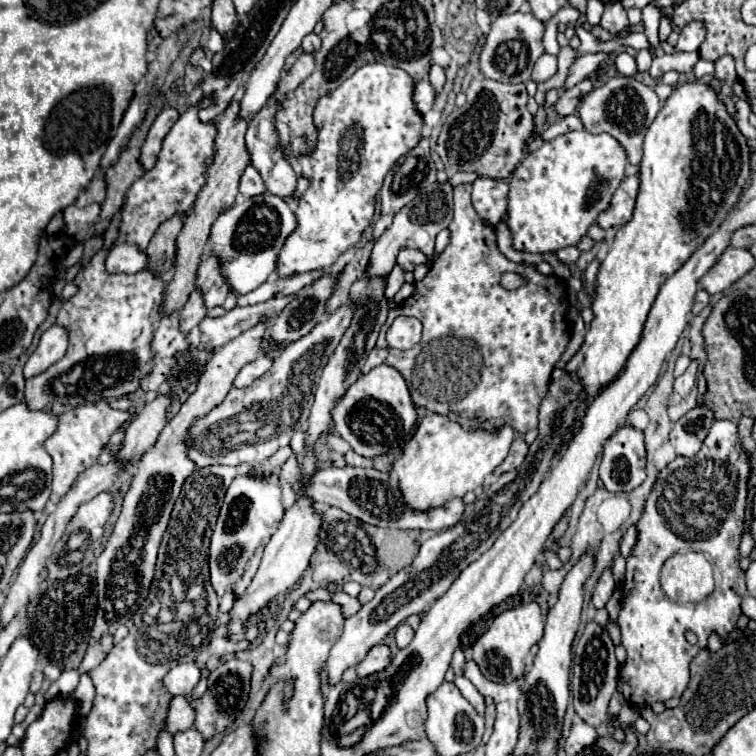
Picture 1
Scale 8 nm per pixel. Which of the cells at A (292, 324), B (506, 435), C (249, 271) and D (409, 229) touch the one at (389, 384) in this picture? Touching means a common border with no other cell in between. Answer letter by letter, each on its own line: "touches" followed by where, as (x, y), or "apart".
A: apart
B: touches (410, 434)
C: apart
D: apart

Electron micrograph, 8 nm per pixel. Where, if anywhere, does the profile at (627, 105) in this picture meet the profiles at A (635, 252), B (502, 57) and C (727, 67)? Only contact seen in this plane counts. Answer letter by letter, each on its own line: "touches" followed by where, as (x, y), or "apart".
A: touches (645, 135)
B: apart
C: apart

